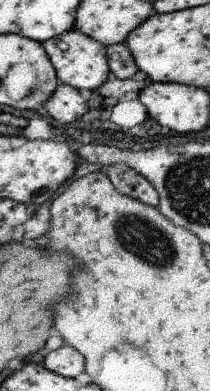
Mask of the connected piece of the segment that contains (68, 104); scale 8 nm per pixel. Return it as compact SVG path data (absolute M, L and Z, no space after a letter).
M60 83L43 107L44 114L62 124L69 124L75 120L80 122L87 113L87 96L73 86Z

